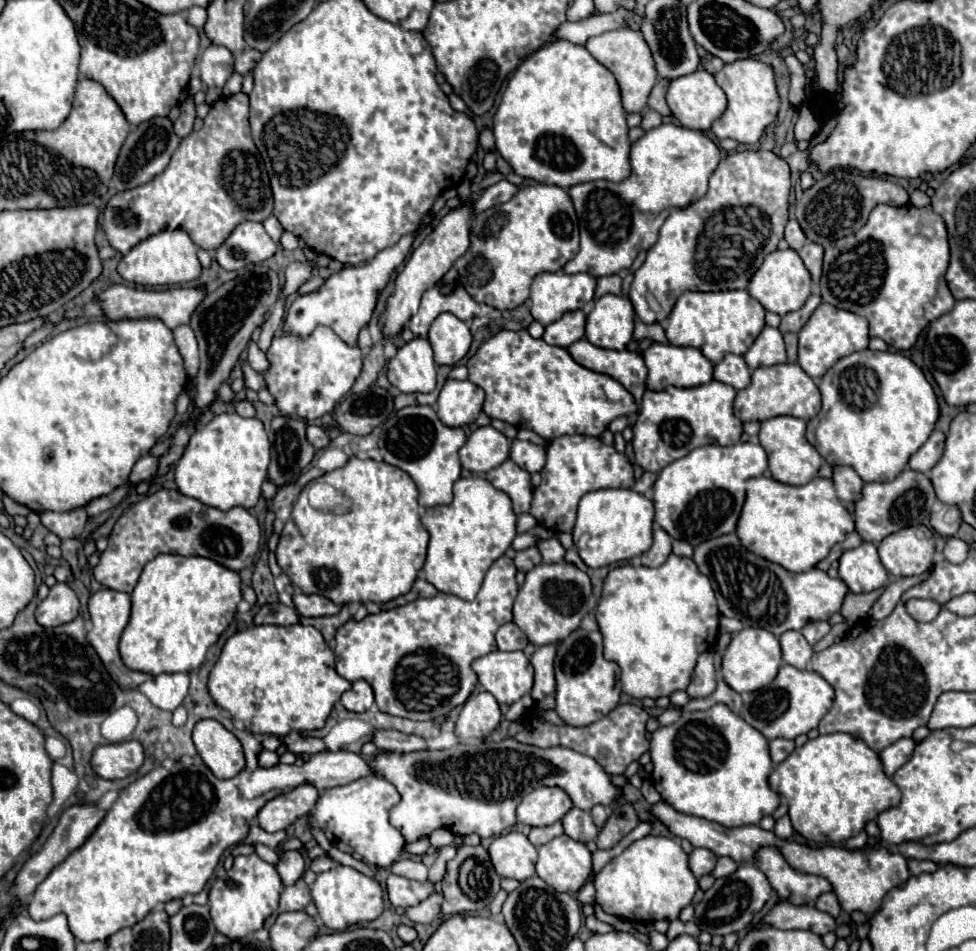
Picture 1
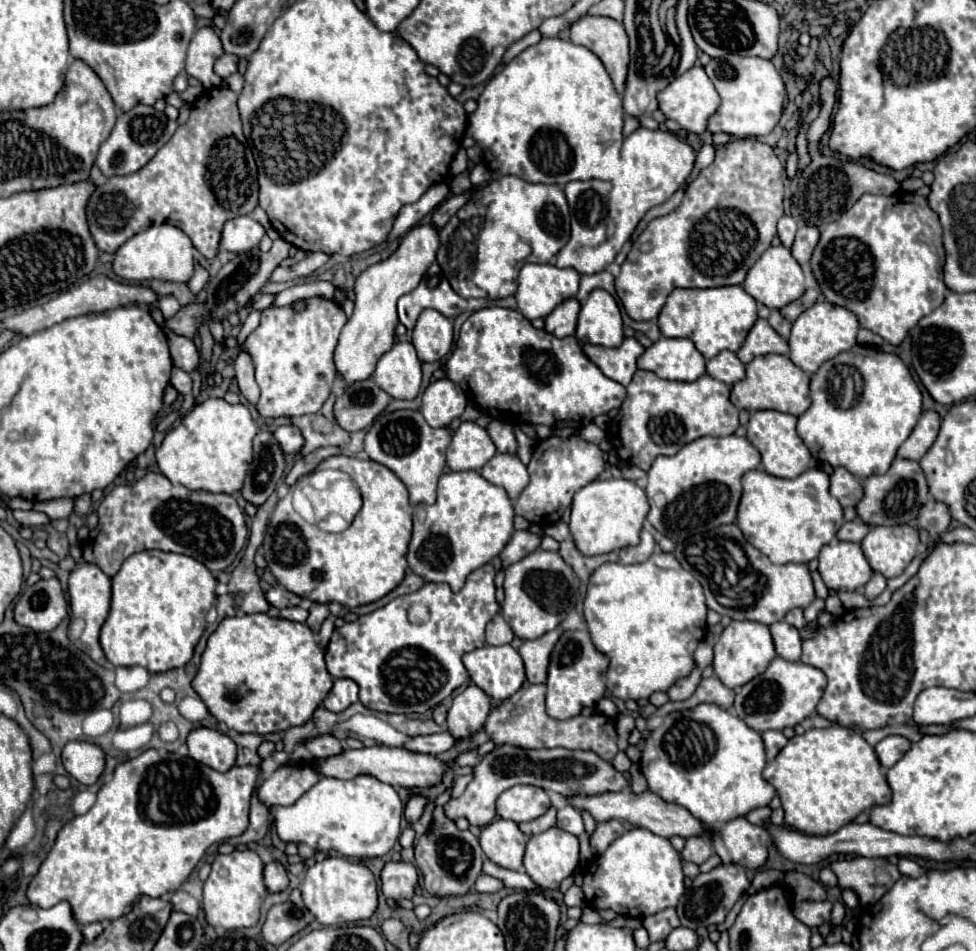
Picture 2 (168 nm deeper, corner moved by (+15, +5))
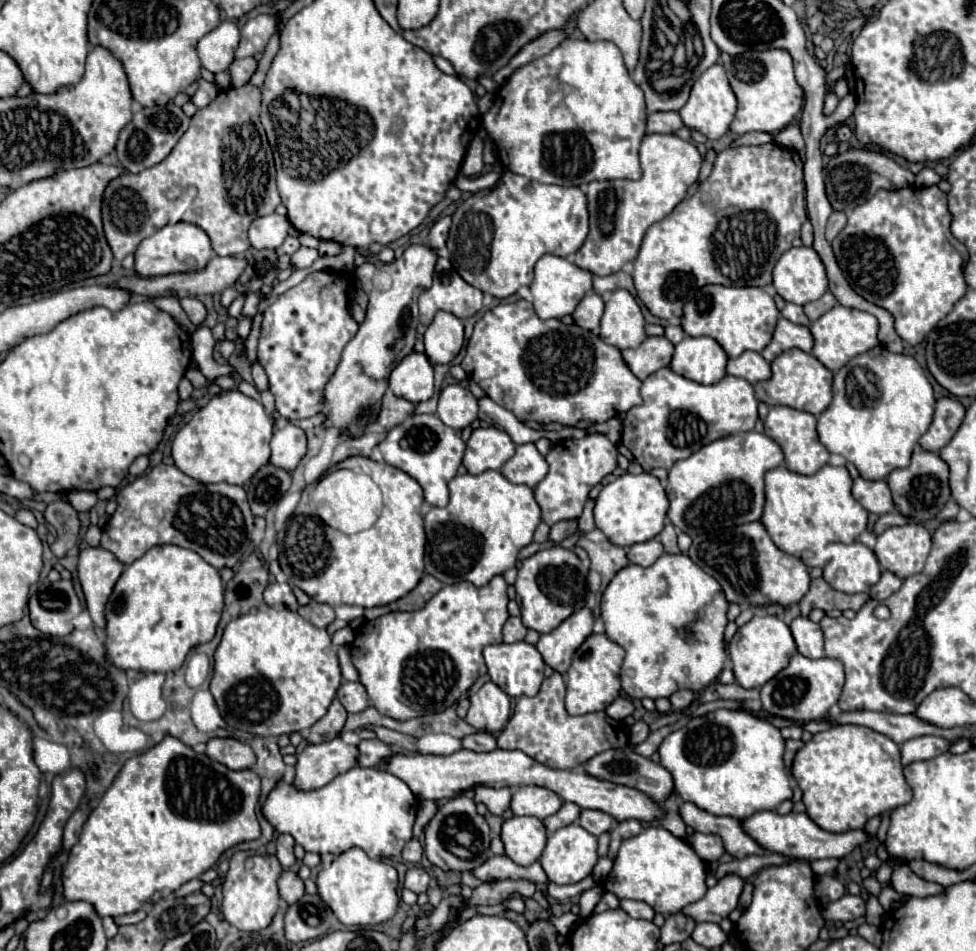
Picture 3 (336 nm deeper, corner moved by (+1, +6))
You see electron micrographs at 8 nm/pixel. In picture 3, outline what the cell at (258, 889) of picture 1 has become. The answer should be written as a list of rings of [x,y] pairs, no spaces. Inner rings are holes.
[[[237,851],[229,861],[229,871],[223,883],[223,917],[241,931],[261,931],[265,929],[279,907],[277,879],[283,867],[275,855],[261,855],[253,851]]]

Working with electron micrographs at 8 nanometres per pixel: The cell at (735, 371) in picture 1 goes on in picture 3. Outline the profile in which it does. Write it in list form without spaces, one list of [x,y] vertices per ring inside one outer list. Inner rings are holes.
[[[745,351],[741,357],[729,359],[727,373],[733,377],[741,377],[749,383],[759,383],[771,377],[771,365],[761,357],[761,353]]]

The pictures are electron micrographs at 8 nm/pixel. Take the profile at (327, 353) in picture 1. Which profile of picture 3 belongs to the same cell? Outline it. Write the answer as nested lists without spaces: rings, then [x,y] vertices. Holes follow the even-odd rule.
[[[313,271],[299,285],[287,289],[275,303],[267,305],[261,319],[261,333],[257,343],[257,359],[269,377],[269,389],[275,395],[277,411],[285,419],[305,419],[323,411],[323,389],[329,377],[335,373],[343,347],[357,333],[357,323],[349,313],[349,289],[353,277],[341,271]]]

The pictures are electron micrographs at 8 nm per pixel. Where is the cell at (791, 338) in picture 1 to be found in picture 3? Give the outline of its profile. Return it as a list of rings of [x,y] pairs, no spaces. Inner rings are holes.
[[[787,303],[781,311],[781,315],[793,323],[799,323],[799,325],[809,325],[811,321],[807,319],[807,315],[803,313],[803,307],[801,305],[795,305],[795,303]]]

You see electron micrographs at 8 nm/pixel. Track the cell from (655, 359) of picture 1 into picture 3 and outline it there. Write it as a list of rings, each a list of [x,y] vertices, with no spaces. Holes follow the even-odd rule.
[[[685,337],[675,345],[671,369],[691,381],[711,385],[723,379],[727,353],[711,337]]]

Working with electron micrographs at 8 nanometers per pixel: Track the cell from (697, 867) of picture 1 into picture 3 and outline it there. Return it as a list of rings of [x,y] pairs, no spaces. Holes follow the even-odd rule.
[[[693,833],[689,837],[689,843],[691,847],[695,849],[695,853],[707,861],[707,863],[713,863],[713,861],[719,861],[719,857],[725,853],[725,845],[723,845],[723,839],[719,839],[719,835],[705,835],[705,833]]]

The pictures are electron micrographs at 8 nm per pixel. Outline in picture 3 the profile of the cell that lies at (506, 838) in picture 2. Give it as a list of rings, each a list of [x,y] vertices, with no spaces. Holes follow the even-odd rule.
[[[511,817],[503,823],[501,839],[505,843],[505,855],[517,865],[535,863],[547,843],[545,825],[537,817]]]

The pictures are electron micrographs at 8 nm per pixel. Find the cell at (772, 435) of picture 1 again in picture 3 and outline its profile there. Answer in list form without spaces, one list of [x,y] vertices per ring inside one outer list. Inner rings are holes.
[[[781,405],[769,409],[769,415],[765,419],[765,433],[781,445],[781,449],[785,453],[785,467],[789,471],[795,471],[795,473],[801,473],[801,475],[813,475],[823,465],[827,465],[829,451],[821,445],[815,425],[817,425],[817,419],[811,413],[797,411],[797,409],[791,409],[791,407],[781,407]]]

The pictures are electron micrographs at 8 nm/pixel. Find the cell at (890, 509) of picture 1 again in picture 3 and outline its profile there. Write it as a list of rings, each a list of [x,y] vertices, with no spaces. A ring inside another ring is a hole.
[[[921,447],[915,449],[911,465],[905,469],[895,469],[889,477],[887,483],[893,493],[893,501],[905,517],[911,517],[917,523],[925,523],[935,519],[935,515],[945,507],[945,503],[951,497],[949,491],[949,467],[947,463],[933,451],[923,451]]]

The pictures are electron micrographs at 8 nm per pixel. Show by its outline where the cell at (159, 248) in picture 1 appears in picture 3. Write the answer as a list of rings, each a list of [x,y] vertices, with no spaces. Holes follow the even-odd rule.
[[[179,221],[175,225],[165,225],[161,229],[157,229],[151,237],[141,241],[141,245],[135,251],[135,271],[141,277],[201,271],[213,255],[215,253],[213,253],[213,247],[211,247],[207,233],[193,223]]]

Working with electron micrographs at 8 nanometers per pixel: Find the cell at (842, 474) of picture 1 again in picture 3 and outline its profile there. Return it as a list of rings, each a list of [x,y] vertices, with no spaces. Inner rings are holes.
[[[855,479],[853,483],[853,497],[869,511],[877,515],[891,513],[895,509],[895,503],[891,499],[891,491],[887,481],[865,481]]]

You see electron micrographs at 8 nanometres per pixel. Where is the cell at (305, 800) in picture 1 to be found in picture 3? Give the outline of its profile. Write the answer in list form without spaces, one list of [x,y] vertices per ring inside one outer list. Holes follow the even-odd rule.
[[[341,737],[325,741],[319,745],[307,745],[297,755],[295,785],[299,789],[319,789],[333,781],[337,775],[353,769],[357,765],[359,749],[357,745],[347,745]]]

